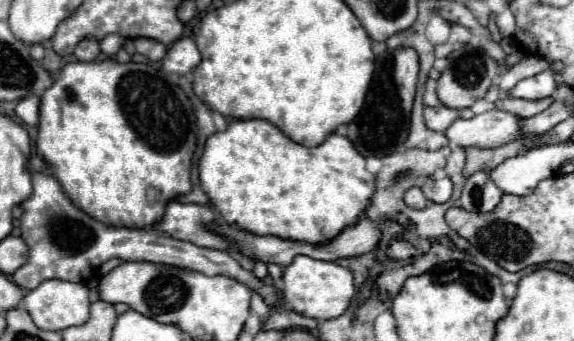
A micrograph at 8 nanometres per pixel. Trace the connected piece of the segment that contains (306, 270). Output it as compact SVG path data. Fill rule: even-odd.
M296 256L290 266L284 268L282 274L282 298L286 308L316 320L330 320L344 314L350 300L354 296L352 272L342 268L336 262L314 260L308 256Z

